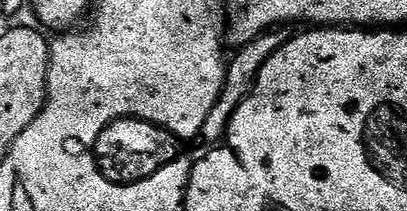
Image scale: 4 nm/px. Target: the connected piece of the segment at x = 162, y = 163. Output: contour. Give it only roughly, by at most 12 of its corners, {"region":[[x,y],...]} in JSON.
{"region":[[147,116],[114,117],[90,149],[112,185],[168,170],[173,128]]}

